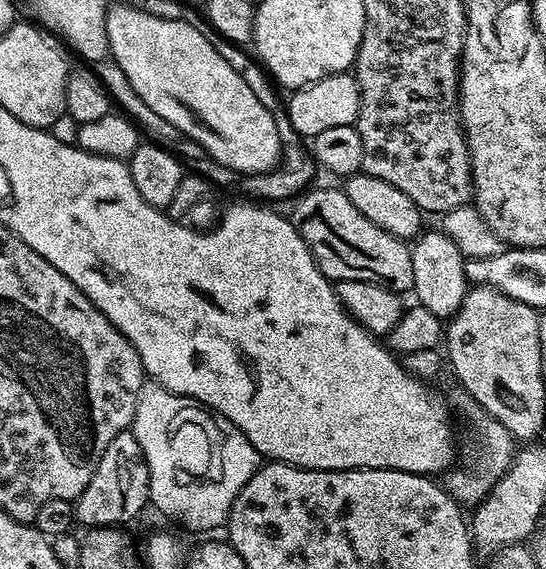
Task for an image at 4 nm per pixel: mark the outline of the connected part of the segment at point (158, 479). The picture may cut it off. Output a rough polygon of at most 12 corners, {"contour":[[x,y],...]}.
{"contour":[[146,382],[149,503],[194,532],[260,467],[236,425]]}

